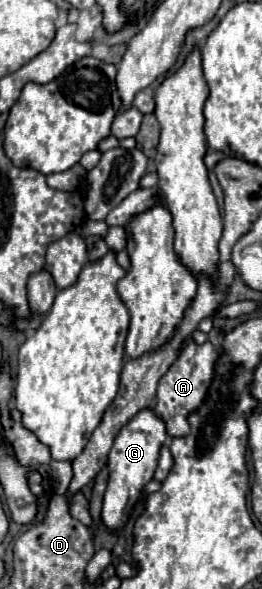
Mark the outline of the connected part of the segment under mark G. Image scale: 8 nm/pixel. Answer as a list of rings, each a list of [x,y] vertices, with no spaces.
[[[139,410],[115,436],[109,452],[109,484],[103,500],[101,520],[109,530],[121,530],[131,514],[131,506],[139,500],[143,486],[153,478],[161,444],[167,440],[165,422],[151,410]]]

